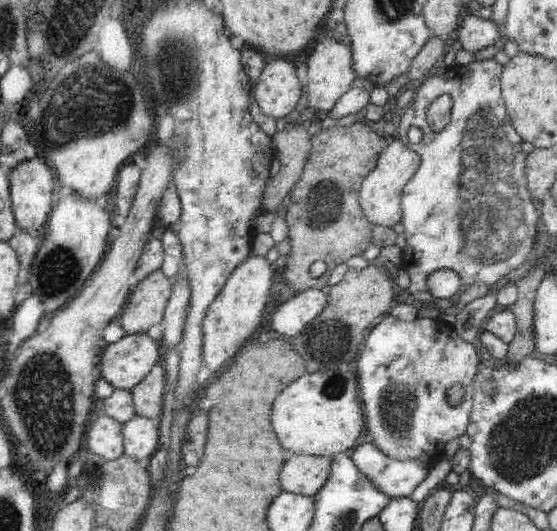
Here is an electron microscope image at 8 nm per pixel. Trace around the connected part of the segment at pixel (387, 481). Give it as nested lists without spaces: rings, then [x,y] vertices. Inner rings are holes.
[[[373,443],[359,445],[350,459],[375,487],[392,499],[409,498],[412,491],[429,477],[430,469],[423,467],[421,461],[391,459]]]

